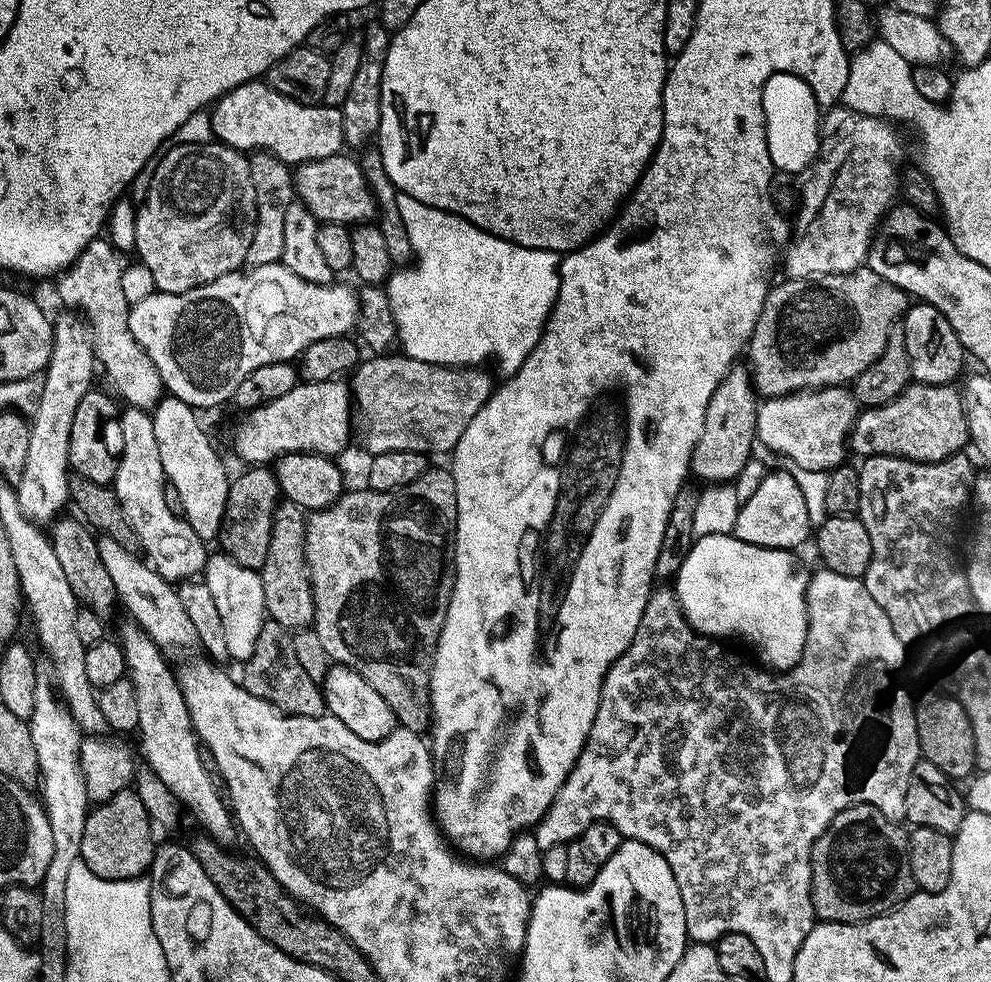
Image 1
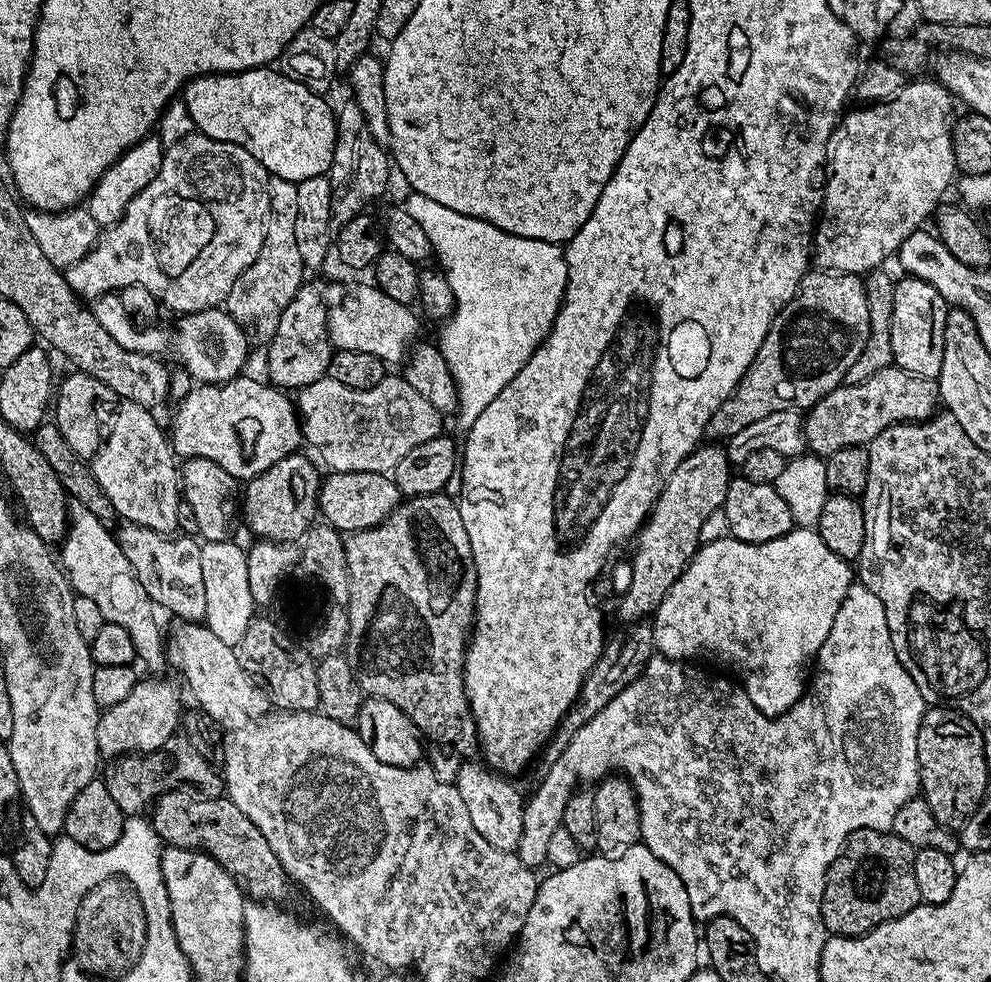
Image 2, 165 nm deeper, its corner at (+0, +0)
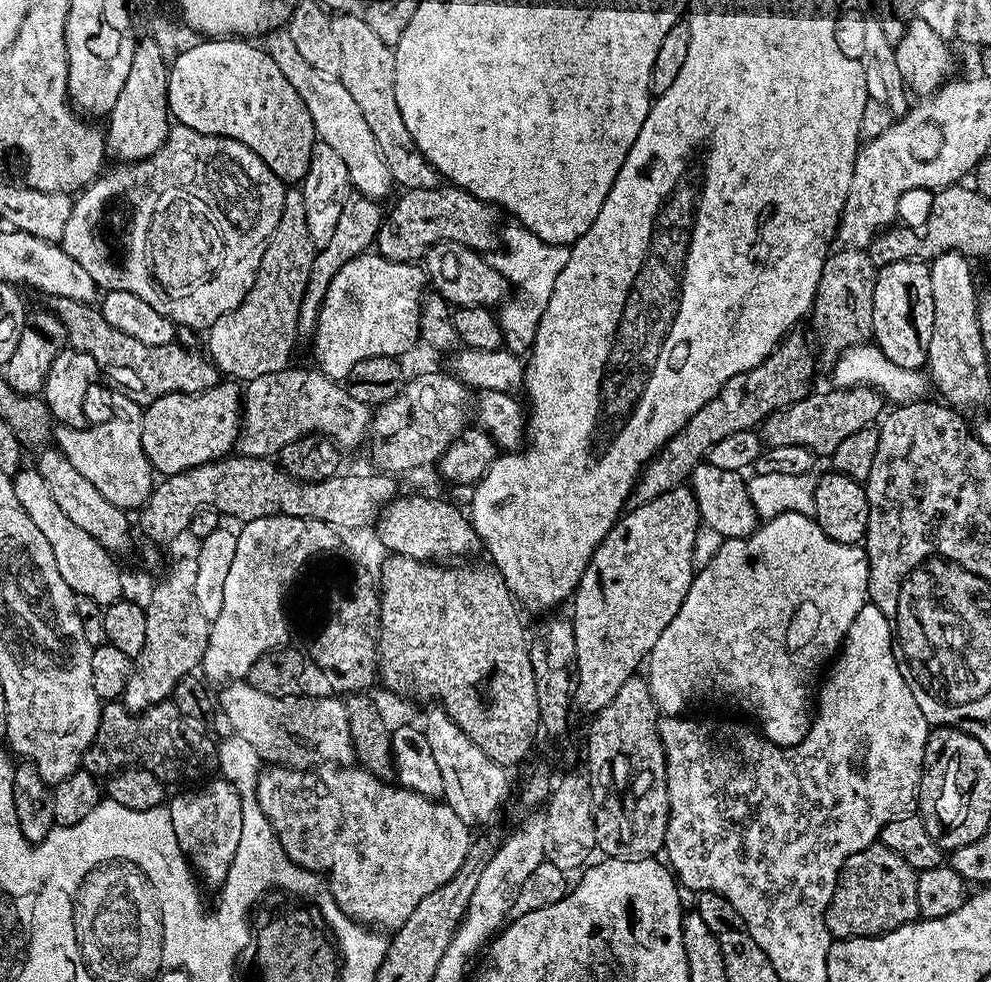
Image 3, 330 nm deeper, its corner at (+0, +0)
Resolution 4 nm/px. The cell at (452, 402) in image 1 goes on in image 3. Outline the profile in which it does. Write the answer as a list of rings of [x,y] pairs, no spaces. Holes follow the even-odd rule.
[[[289,366],[247,381],[242,392],[239,455],[272,458],[282,450],[282,446],[294,442],[299,436],[313,434],[327,436],[344,450],[365,443],[372,423],[369,405],[350,398],[347,387],[329,380],[323,372],[311,371]]]

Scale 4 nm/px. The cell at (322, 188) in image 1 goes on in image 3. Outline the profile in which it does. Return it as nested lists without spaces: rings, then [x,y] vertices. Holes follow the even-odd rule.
[[[443,240],[424,256],[422,267],[431,291],[447,300],[449,305],[456,308],[491,309],[492,304],[499,305],[508,296],[506,294],[510,291],[510,285],[497,267],[491,263],[488,265],[484,260],[487,259],[472,248]]]

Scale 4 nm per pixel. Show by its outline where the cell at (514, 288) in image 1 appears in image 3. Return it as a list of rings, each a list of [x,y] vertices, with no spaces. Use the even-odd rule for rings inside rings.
[[[510,224],[510,227],[505,227],[504,230],[504,247],[506,252],[501,251],[498,255],[496,266],[503,275],[504,279],[513,287],[518,286],[518,298],[512,302],[507,301],[502,307],[502,312],[498,314],[500,330],[503,334],[505,349],[514,352],[517,355],[527,353],[533,344],[533,340],[537,334],[538,322],[541,320],[542,314],[545,312],[546,305],[549,304],[549,298],[552,297],[554,282],[565,269],[566,262],[569,261],[571,249],[565,245],[544,243],[536,235],[527,228],[522,228],[517,224]]]

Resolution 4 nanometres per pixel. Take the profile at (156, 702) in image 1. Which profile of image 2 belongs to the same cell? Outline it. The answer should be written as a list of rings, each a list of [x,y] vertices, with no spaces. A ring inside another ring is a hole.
[[[74,499],[68,502],[68,518],[68,532],[59,549],[58,560],[68,577],[68,583],[72,585],[73,593],[93,600],[98,610],[102,610],[107,623],[122,626],[122,630],[130,634],[136,659],[152,671],[149,673],[163,673],[160,671],[164,668],[164,660],[166,664],[166,636],[160,633],[160,624],[156,621],[157,609],[146,590],[142,590],[142,582],[138,582],[138,574],[134,574],[130,558],[122,554],[122,546],[113,529],[94,518],[94,514],[90,514],[82,502]]]

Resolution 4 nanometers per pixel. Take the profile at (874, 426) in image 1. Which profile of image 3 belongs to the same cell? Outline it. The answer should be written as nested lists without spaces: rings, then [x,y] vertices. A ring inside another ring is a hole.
[[[842,388],[831,390],[824,397],[809,394],[803,400],[794,402],[788,408],[782,408],[764,419],[762,440],[767,447],[806,446],[817,457],[831,457],[839,444],[849,436],[863,428],[871,428],[881,419],[880,402],[882,396],[874,388]]]

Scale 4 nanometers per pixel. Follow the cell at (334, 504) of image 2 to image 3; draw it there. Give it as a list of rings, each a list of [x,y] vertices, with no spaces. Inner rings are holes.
[[[397,495],[381,508],[374,527],[389,553],[413,556],[416,560],[456,562],[471,557],[468,555],[482,544],[479,534],[472,529],[471,519],[465,509],[463,512],[450,501],[439,500],[436,496]]]

